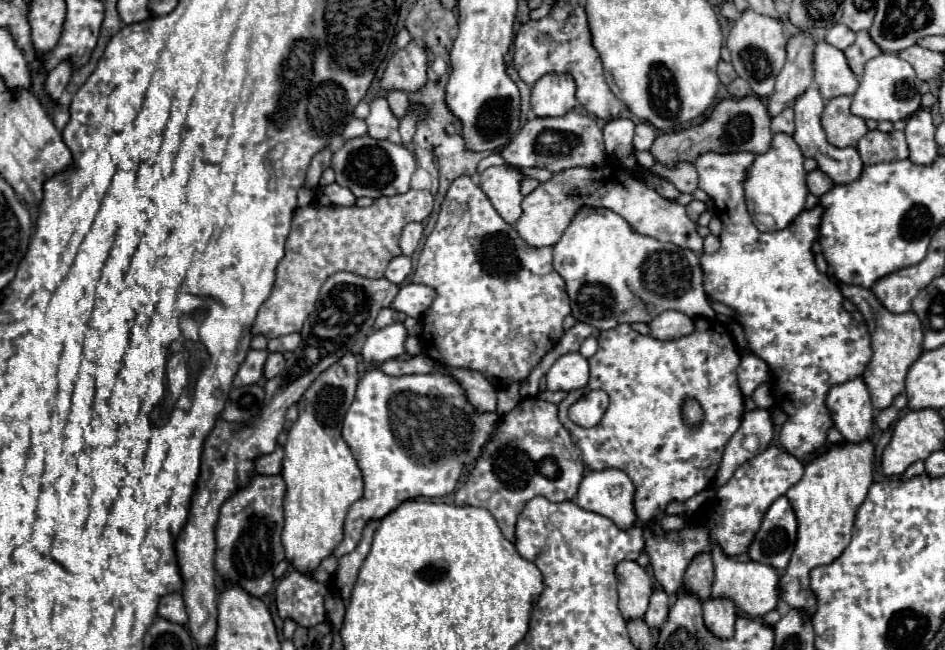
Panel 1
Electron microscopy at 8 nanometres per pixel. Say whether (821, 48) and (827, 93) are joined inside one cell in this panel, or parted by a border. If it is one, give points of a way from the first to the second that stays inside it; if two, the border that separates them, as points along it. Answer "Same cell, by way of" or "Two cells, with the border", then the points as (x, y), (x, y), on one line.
Same cell, by way of (827, 71)

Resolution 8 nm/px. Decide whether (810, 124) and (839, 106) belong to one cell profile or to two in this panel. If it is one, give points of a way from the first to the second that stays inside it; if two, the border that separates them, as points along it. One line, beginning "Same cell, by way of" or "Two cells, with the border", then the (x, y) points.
Two cells, with the border (826, 101), (820, 121), (828, 143), (840, 149), (857, 147)

